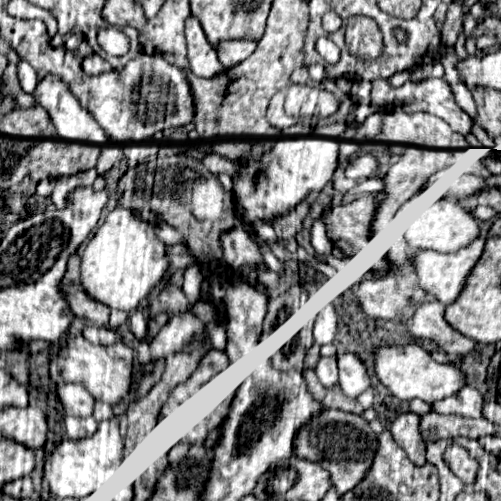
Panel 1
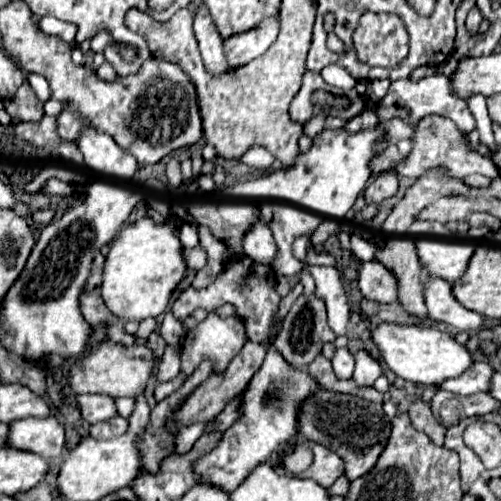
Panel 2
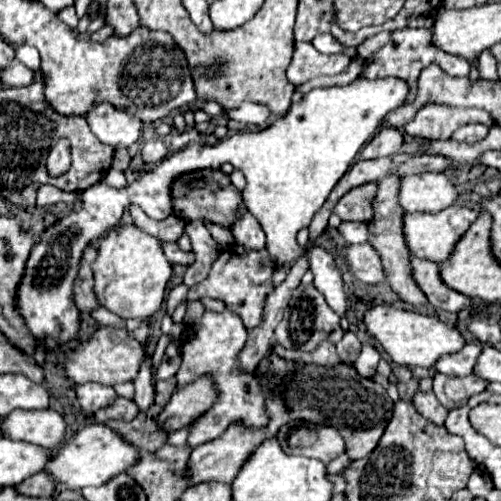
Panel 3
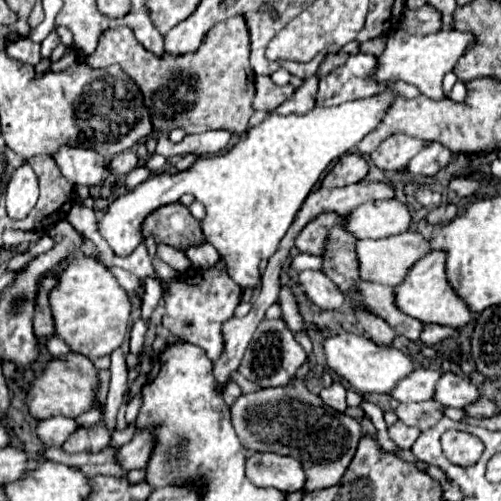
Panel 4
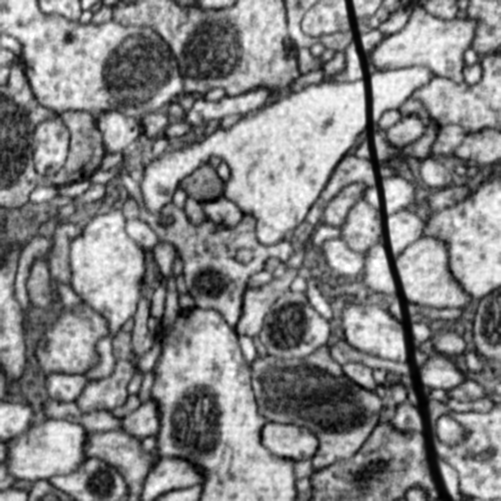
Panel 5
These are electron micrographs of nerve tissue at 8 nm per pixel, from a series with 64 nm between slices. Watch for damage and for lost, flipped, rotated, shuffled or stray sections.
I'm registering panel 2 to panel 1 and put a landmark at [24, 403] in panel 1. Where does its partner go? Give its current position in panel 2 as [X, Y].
[47, 415]

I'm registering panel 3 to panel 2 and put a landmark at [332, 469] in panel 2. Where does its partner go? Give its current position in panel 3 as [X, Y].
[338, 447]

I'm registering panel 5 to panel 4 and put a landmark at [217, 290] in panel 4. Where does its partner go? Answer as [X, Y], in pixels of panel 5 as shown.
[242, 255]

